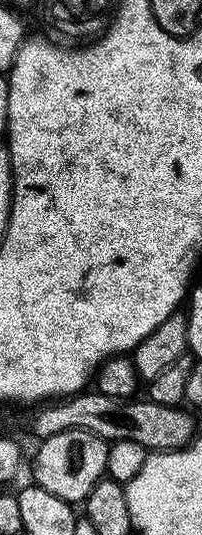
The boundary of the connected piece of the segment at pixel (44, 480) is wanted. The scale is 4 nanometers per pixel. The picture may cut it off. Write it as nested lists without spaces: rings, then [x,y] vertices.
[[[70,430],[69,432],[54,434],[52,438],[44,438],[38,445],[39,451],[35,454],[34,485],[45,488],[45,492],[53,492],[53,496],[57,496],[61,500],[72,504],[86,503],[87,497],[93,492],[93,488],[97,488],[97,484],[107,478],[111,446],[95,434],[90,434],[84,430]]]

